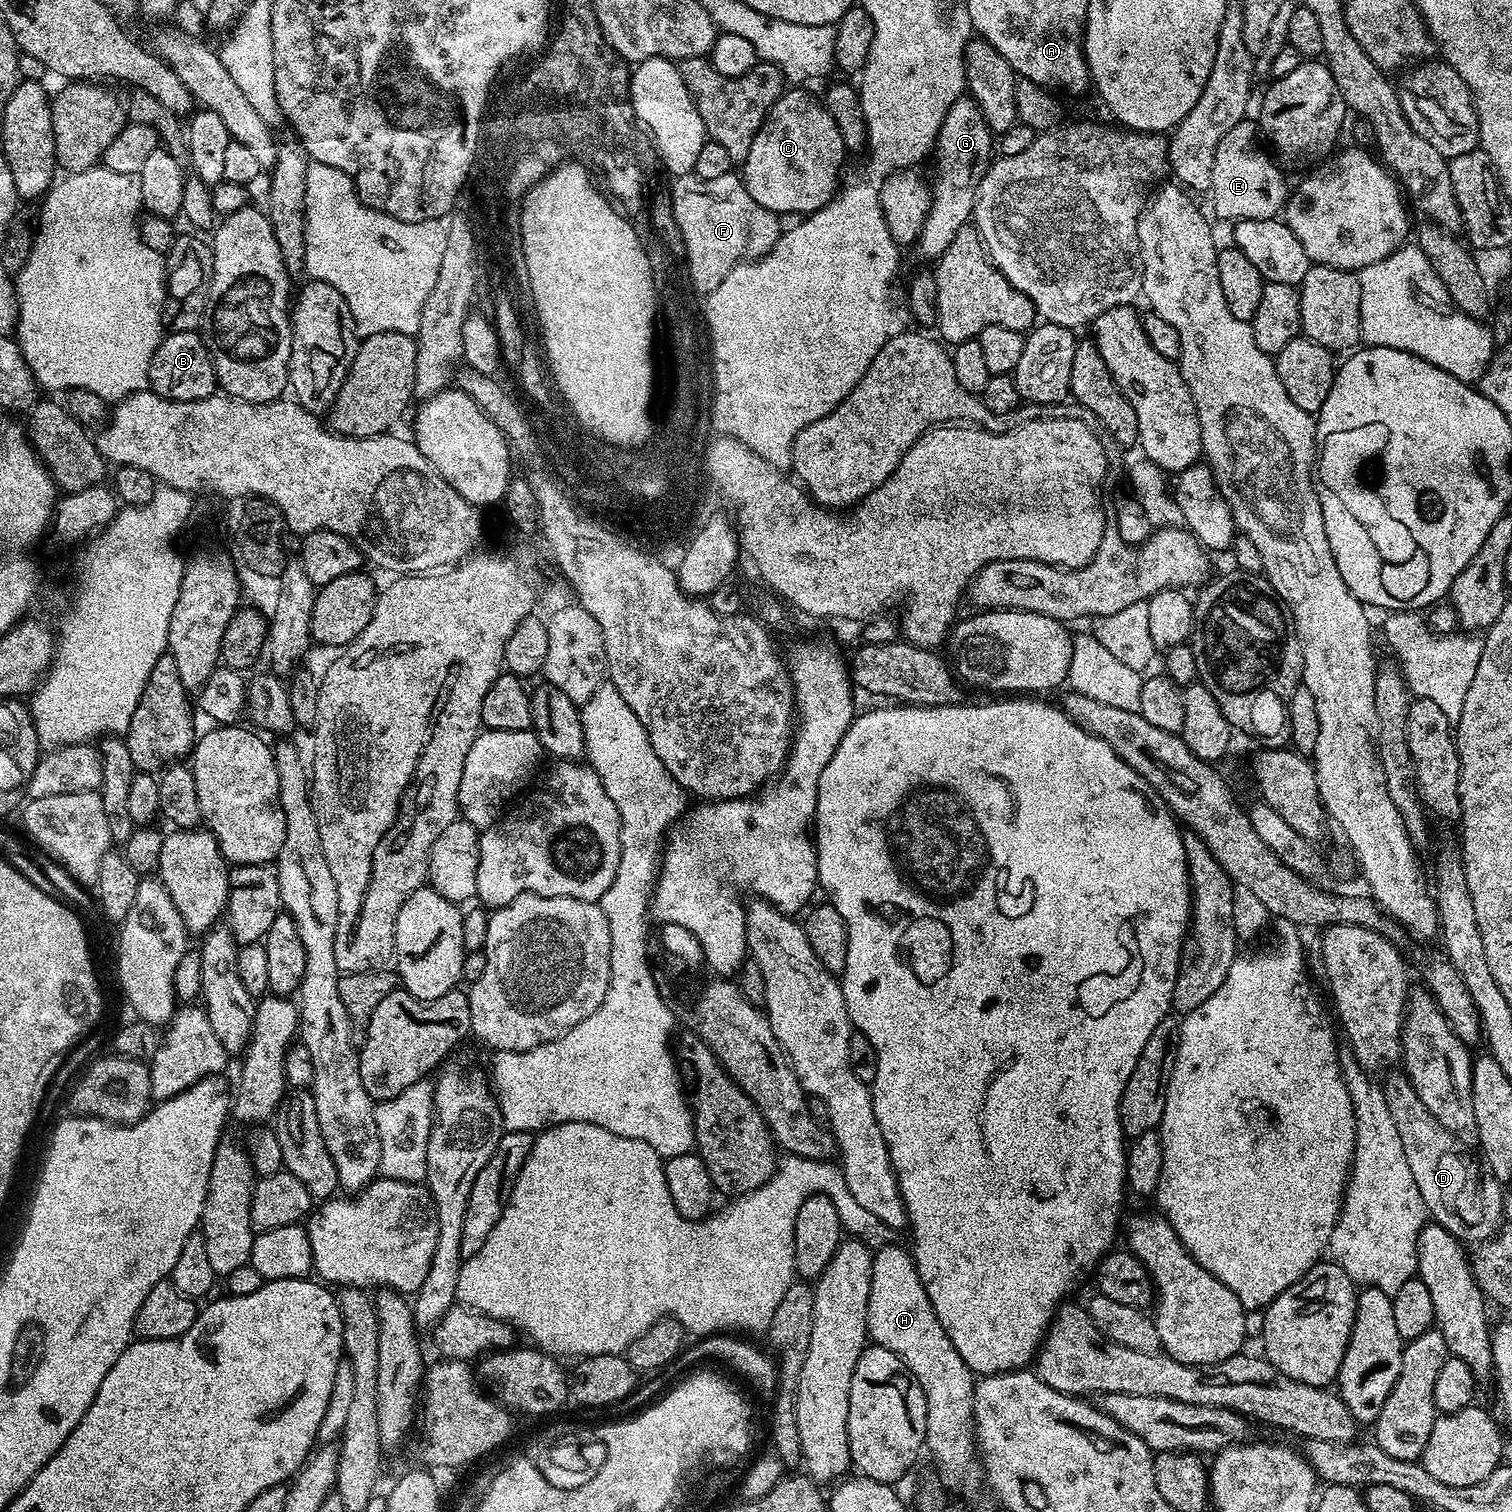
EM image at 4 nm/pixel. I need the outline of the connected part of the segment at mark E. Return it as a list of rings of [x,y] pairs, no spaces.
[[[1246,118],[1238,126],[1234,126],[1234,130],[1230,130],[1230,134],[1226,134],[1222,142],[1218,142],[1218,150],[1214,154],[1210,189],[1212,208],[1227,222],[1246,218],[1270,220],[1279,217],[1290,195],[1290,186],[1288,188],[1283,174],[1280,173],[1281,165],[1267,151],[1264,153],[1262,149],[1255,148],[1258,128],[1253,121],[1252,124],[1251,119]]]

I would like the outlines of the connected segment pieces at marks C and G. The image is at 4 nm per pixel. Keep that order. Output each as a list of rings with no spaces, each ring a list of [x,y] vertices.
[[[792,86],[780,93],[742,165],[742,179],[754,202],[777,214],[807,214],[825,208],[842,180],[840,167],[846,155],[842,134],[823,103],[804,90]]]
[[[971,95],[961,96],[950,106],[942,122],[942,130],[938,130],[934,160],[935,156],[936,173],[930,176],[932,201],[920,237],[914,245],[915,251],[920,251],[929,262],[939,260],[946,246],[954,242],[954,234],[969,227],[976,205],[976,191],[994,160],[994,134]]]

